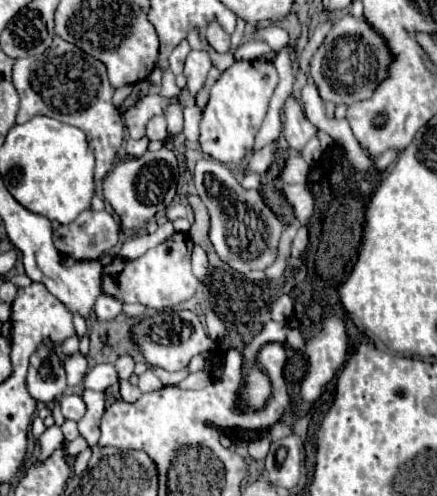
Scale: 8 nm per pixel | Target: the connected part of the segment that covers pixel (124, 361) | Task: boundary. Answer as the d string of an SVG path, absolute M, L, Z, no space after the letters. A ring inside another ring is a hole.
M119 355L117 363L117 373L119 373L119 379L129 379L129 375L133 373L133 367L135 367L135 361L131 355Z

